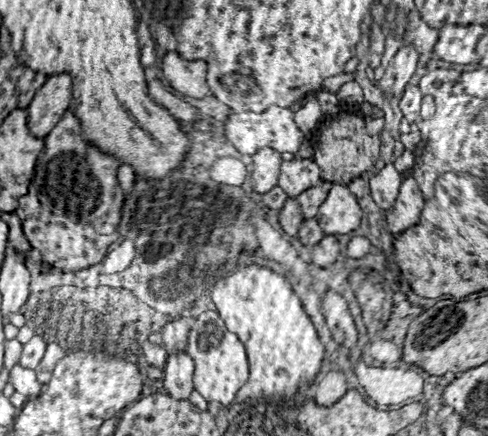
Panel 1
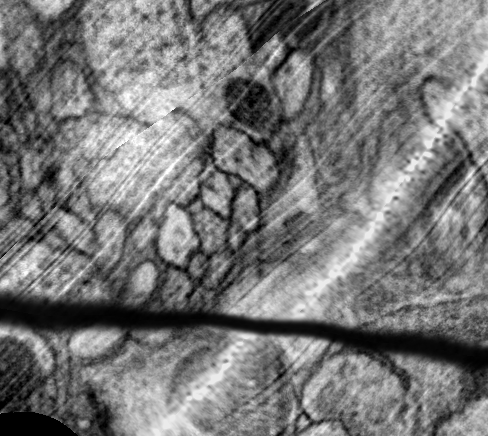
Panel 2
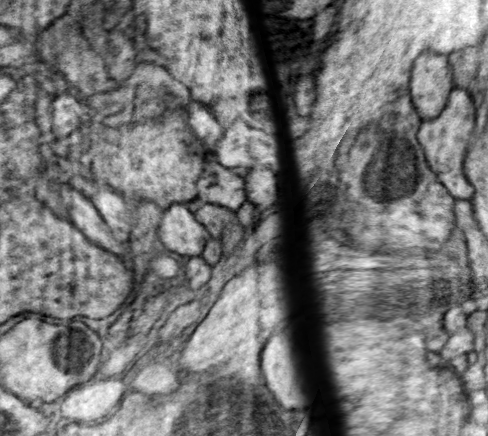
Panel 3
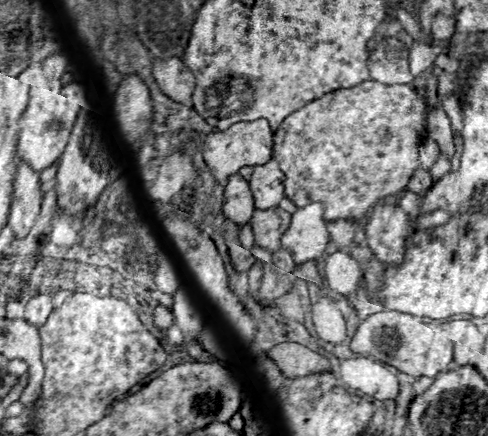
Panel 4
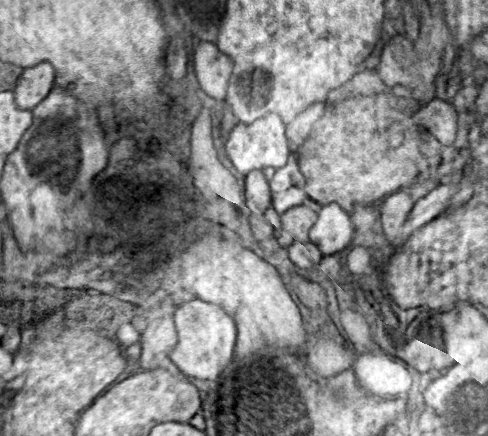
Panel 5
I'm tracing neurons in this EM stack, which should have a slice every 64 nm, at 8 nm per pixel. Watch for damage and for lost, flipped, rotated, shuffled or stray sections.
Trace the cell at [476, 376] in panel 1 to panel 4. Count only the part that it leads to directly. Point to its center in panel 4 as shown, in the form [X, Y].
[456, 412]

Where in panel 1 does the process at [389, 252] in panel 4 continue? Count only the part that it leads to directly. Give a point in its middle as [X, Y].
[382, 188]

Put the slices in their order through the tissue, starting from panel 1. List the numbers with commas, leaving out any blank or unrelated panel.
1, 3, 5, 2, 4

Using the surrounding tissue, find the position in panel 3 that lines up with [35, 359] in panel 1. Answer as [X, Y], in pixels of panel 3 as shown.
[449, 329]

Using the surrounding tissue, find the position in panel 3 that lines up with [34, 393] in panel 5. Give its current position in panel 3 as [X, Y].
[410, 374]

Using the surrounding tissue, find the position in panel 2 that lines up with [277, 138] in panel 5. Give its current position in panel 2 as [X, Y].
[222, 145]

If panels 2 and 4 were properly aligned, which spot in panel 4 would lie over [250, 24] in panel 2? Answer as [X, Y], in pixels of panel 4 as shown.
[191, 11]

